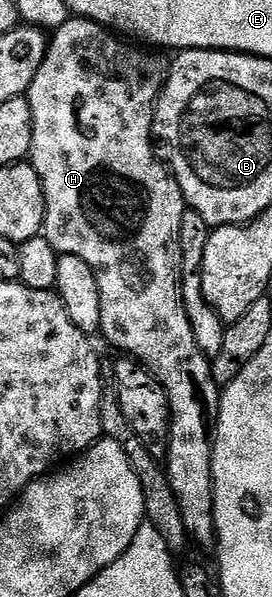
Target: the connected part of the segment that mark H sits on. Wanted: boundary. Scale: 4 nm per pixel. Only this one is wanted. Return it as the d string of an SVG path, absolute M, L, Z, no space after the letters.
M75 16L71 18L64 25L59 28L54 29L53 35L50 37L48 46L47 46L47 58L43 61L43 64L37 70L37 74L33 78L33 82L29 86L27 91L27 101L29 106L33 110L33 146L31 147L31 155L29 157L29 163L32 168L37 170L37 174L41 178L43 183L43 193L45 194L45 206L47 207L47 213L43 219L43 231L42 235L46 236L50 244L58 250L59 253L65 256L76 256L81 258L81 262L89 262L89 266L93 271L95 271L95 277L97 278L97 286L101 290L101 336L102 339L107 339L109 343L112 344L115 348L120 348L120 353L126 354L128 357L134 358L139 361L143 367L150 370L157 379L163 383L163 389L167 392L167 397L171 403L171 444L167 447L167 458L165 461L165 471L169 482L173 486L173 494L177 498L177 506L181 506L181 518L185 521L185 526L187 527L187 535L192 541L195 540L200 544L201 547L207 548L207 550L214 549L215 547L215 487L213 486L213 437L215 435L215 420L219 417L219 397L221 395L220 385L213 382L213 374L211 373L211 361L207 359L206 356L202 356L199 353L199 347L197 342L193 338L193 330L189 326L189 318L185 314L183 309L183 293L181 291L181 257L179 254L179 227L181 226L181 218L183 217L185 211L185 201L181 190L179 189L179 183L175 181L175 177L171 175L168 165L164 163L162 159L159 160L155 157L155 152L157 153L156 145L153 143L153 133L155 131L155 104L159 101L159 93L162 92L163 86L165 83L165 64L162 64L157 57L154 56L151 51L146 47L140 46L138 43L135 44L126 44L124 37L122 35L116 34L112 29L98 24L96 20L87 20L84 16Z

